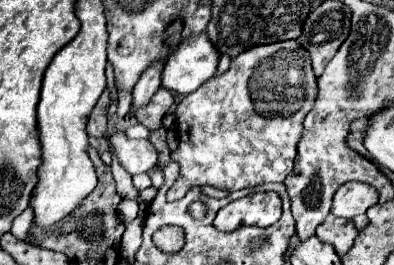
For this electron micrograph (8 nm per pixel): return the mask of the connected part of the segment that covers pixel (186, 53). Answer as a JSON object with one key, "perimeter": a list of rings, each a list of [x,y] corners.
{"perimeter":[[[204,32],[192,36],[172,52],[162,74],[162,88],[176,94],[190,94],[208,82],[218,68],[220,52],[212,48],[212,42]]]}

